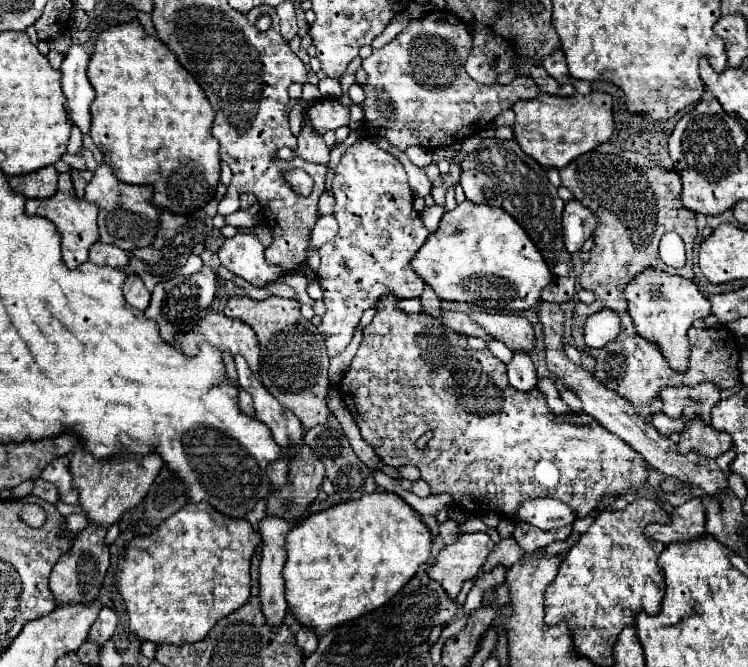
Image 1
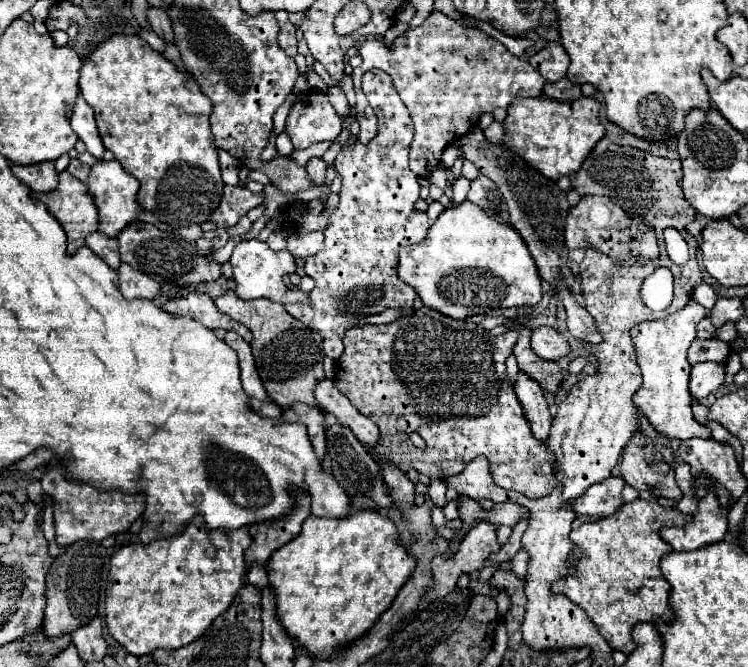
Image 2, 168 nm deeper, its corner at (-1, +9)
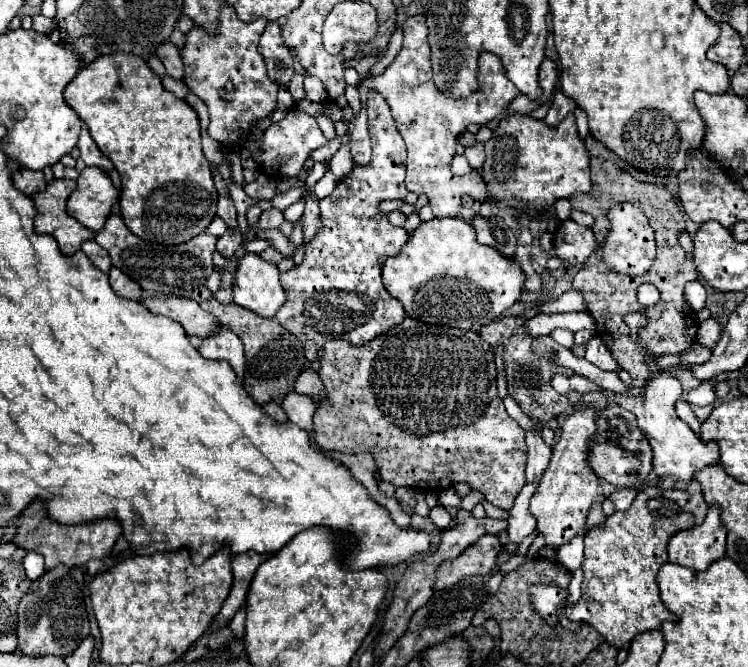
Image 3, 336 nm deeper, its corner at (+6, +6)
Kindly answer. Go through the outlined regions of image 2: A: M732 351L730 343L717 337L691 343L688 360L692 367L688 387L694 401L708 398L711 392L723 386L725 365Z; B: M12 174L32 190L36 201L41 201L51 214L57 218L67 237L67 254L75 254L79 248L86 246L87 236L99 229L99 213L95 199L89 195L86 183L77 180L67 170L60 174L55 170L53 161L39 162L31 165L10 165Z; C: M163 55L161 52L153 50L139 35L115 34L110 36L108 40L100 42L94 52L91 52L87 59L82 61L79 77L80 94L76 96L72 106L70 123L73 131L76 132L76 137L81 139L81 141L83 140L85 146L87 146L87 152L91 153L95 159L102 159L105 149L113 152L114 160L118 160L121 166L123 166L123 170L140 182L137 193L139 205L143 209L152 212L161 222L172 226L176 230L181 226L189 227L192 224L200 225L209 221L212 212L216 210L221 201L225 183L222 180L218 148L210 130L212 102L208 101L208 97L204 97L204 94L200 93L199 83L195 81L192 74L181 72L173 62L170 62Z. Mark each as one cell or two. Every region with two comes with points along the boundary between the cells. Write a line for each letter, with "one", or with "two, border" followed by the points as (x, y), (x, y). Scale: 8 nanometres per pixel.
A: two, border (692, 365), (700, 362), (714, 362), (724, 366)
B: two, border (58, 173), (57, 185), (52, 190), (32, 193)
C: two, border (80, 93), (93, 111), (98, 136), (106, 148)

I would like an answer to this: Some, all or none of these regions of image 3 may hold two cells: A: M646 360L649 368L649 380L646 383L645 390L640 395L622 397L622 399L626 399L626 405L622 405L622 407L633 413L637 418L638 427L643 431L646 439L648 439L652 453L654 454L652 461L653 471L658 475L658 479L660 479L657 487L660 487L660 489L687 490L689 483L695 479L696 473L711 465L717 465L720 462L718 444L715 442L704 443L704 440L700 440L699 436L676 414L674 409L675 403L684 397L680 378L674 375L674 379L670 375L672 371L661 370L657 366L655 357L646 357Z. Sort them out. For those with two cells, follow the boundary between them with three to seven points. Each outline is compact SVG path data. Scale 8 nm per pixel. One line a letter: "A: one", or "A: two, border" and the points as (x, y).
A: one

